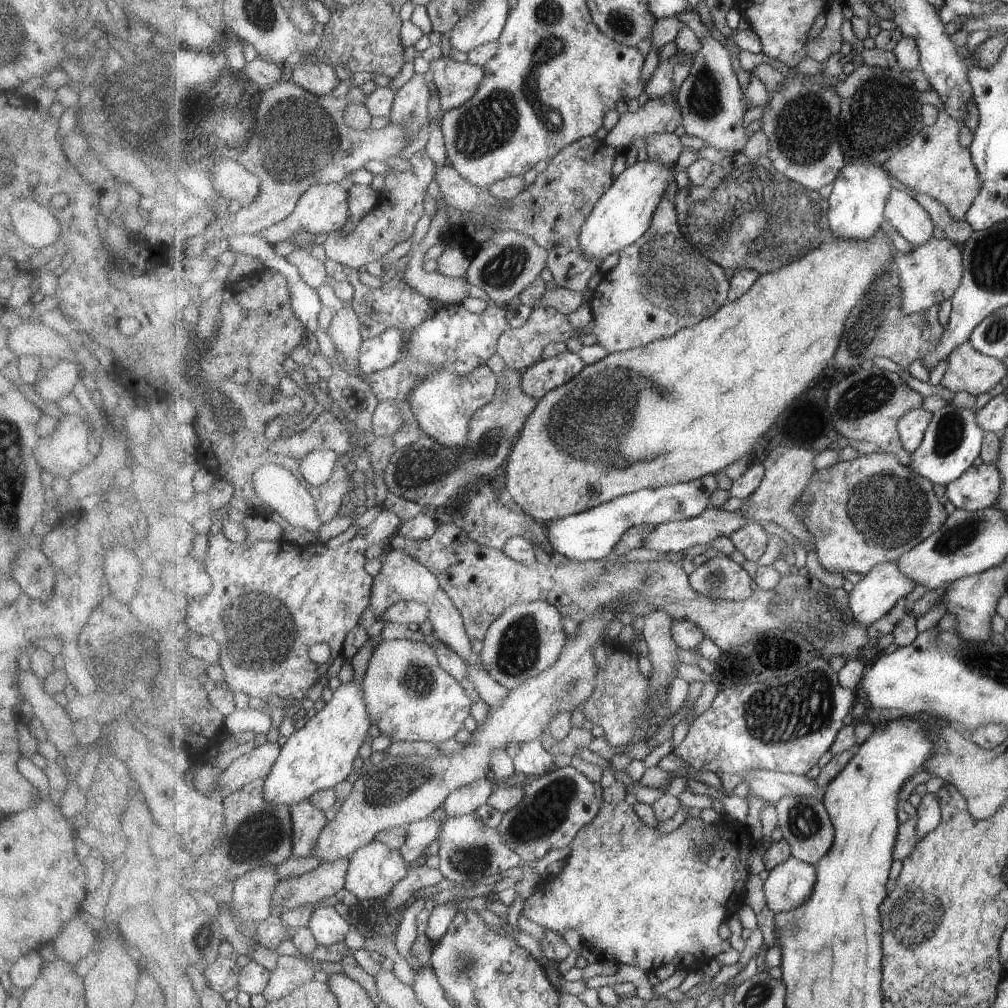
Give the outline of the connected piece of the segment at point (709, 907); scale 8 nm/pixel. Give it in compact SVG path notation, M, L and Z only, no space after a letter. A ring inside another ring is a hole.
M626 800L619 804L605 801L593 822L583 828L573 839L570 855L565 859L560 874L553 882L544 882L532 891L532 895L524 902L522 914L529 920L559 935L562 935L568 928L575 929L581 936L582 944L593 950L598 960L601 961L611 961L617 965L621 962L641 967L648 972L653 972L665 964L674 964L679 969L684 969L686 966L691 966L692 970L702 968L715 956L719 956L721 952L731 950L731 942L729 939L723 940L719 936L719 928L732 912L736 912L744 905L745 884L747 884L750 875L749 856L753 854L753 848L757 843L752 834L743 832L743 828L735 830L735 840L733 840L733 830L729 826L724 826L723 823L707 823L697 817L688 817L680 827L665 834L659 832L657 827L649 826L644 820L641 820L634 806ZM701 847L712 847L712 853L710 855L700 853Z

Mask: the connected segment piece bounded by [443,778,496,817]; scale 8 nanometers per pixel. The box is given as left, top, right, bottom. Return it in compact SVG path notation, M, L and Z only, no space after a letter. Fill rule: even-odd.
M492 779L476 780L475 783L464 786L449 795L443 808L449 817L475 813L480 806L488 803L489 797L493 794L495 788Z

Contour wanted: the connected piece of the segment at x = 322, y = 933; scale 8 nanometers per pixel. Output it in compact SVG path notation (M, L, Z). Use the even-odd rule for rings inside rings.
M317 905L308 927L319 945L334 945L343 942L351 932L349 924L334 907Z

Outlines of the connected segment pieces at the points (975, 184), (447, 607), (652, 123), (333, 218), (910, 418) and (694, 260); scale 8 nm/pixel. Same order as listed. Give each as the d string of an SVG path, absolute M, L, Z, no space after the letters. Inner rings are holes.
M935 89L921 92L920 101L938 106L940 115L937 122L933 126L923 127L909 146L897 152L882 167L913 191L942 202L954 219L965 220L969 209L981 194L983 183L973 162L971 149L960 143L960 130L964 124L947 112L943 99Z
M393 548L384 555L385 560L382 562L382 568L374 576L372 598L370 599L370 606L373 612L375 612L376 618L381 620L381 617L391 608L391 605L398 602L414 600L424 602L430 608L430 620L437 640L453 649L469 665L485 668L480 653L473 652L473 648L471 648L471 638L467 634L466 624L461 611L444 591L438 576L435 576L429 568L423 566L421 562L415 560L404 550Z
M664 96L651 99L639 107L636 112L626 111L619 117L618 123L609 131L605 142L616 148L619 152L633 144L633 140L656 135L657 133L672 133L677 130L677 126L682 124L683 113L677 96Z
M321 182L313 185L301 196L293 214L285 219L285 240L303 231L316 235L343 231L351 215L349 190L342 188L339 183L323 184Z
M915 409L903 415L898 428L904 447L910 452L915 452L923 442L929 424L932 423L934 413L923 409Z
M665 198L657 207L652 227L637 242L619 252L618 265L604 273L600 285L592 292L589 306L593 312L593 334L597 344L610 353L647 346L677 334L682 328L700 323L719 312L728 302L731 281L722 266L711 262L684 237L676 204Z

